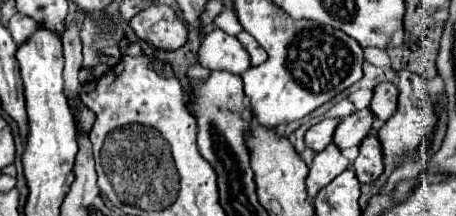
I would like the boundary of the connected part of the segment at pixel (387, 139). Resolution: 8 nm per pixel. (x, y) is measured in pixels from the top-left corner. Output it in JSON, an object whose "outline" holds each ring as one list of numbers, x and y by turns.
{"outline":[[396,70,396,88,398,88,398,110,394,112,394,116,380,128,378,138,382,140,382,148,384,154,400,160,400,156,404,156,406,152,410,152,412,148,416,148,422,142,422,136,430,136,436,128,436,114,434,114,434,104,432,98,426,92,424,80,422,76,418,76,416,72,408,72,408,70]]}

